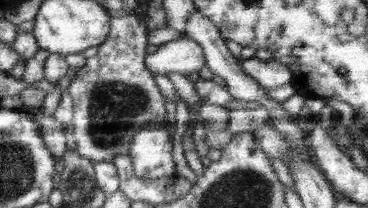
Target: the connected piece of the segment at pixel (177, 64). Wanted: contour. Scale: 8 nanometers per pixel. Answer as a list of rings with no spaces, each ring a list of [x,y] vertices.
[[[184,33],[179,39],[167,41],[157,47],[157,51],[147,54],[145,67],[153,75],[167,75],[167,73],[199,72],[205,65],[205,55],[202,47]]]

